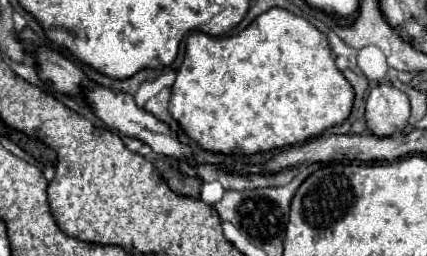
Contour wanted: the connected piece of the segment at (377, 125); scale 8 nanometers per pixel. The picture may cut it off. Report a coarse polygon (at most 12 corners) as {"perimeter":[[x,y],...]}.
{"perimeter":[[391,83],[371,89],[365,121],[373,135],[401,133],[409,99]]}

